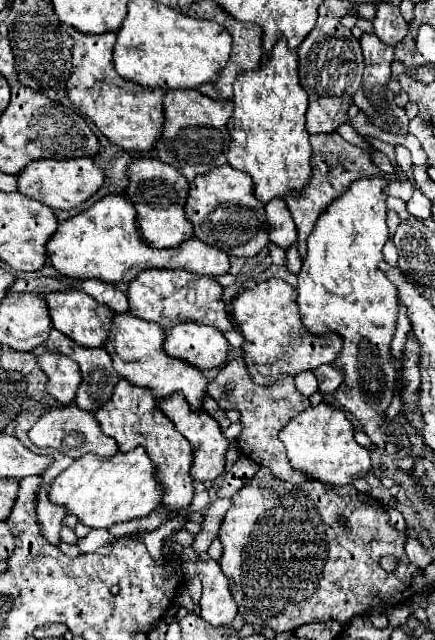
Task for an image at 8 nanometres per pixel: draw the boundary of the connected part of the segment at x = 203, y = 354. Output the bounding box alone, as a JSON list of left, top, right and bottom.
[163,323,229,369]

